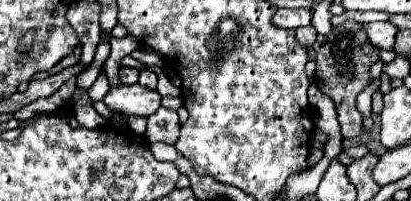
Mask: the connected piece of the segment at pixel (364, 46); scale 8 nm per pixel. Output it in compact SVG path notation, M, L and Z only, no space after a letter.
M346 20L334 26L328 36L318 36L312 46L316 52L316 64L318 64L314 82L326 96L332 98L336 106L342 138L356 138L364 130L364 116L356 108L356 96L372 82L370 66L380 62L380 48L368 42L368 34L362 26L364 24L356 20Z

